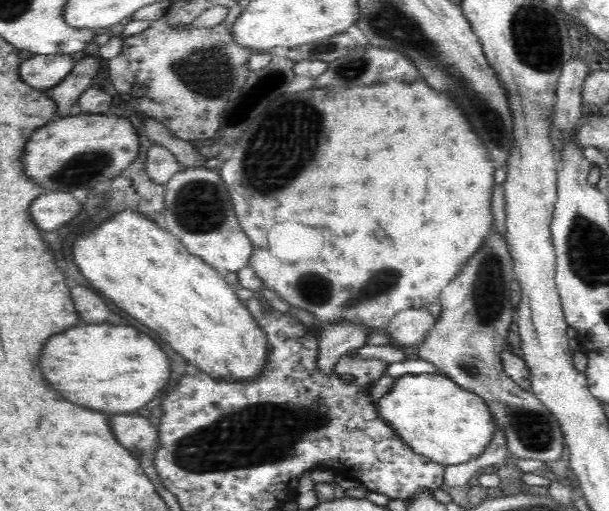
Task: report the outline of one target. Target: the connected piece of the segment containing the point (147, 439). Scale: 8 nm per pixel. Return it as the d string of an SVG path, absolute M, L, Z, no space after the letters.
M113 416L113 434L126 449L155 451L160 447L159 431L143 416Z

